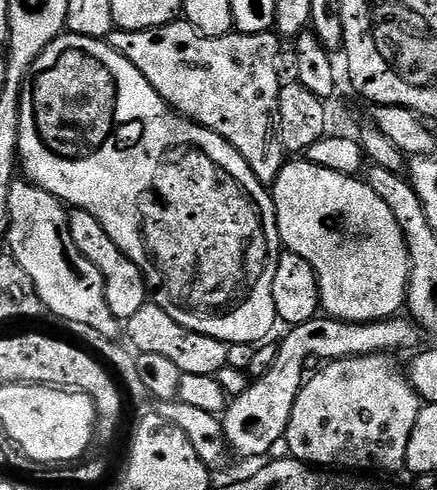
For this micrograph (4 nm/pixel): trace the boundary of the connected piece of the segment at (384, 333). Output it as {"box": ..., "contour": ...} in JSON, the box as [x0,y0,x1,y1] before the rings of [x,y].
{"box":[222,315,418,458],"contour":[[[317,315],[311,317],[306,323],[293,325],[287,330],[288,334],[284,337],[284,342],[276,349],[274,363],[266,371],[266,375],[255,378],[249,384],[242,395],[231,398],[228,408],[222,414],[224,423],[224,438],[228,441],[228,448],[233,454],[240,457],[264,457],[267,458],[272,448],[278,446],[284,440],[284,432],[290,423],[290,411],[294,411],[294,403],[298,399],[300,389],[306,380],[306,372],[303,363],[310,356],[316,356],[321,363],[329,361],[341,361],[343,357],[365,357],[375,353],[395,354],[395,349],[408,349],[416,341],[418,329],[407,316],[397,315],[388,317],[385,321],[343,321],[337,317],[327,315]]]}

